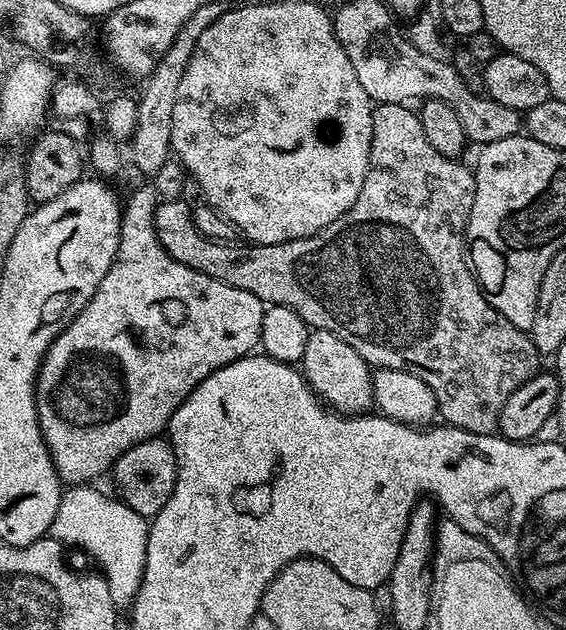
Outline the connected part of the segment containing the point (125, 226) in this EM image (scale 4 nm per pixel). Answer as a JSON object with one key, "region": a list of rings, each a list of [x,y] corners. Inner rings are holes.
{"region":[[[136,191],[126,199],[120,212],[120,244],[116,250],[115,261],[110,265],[106,277],[102,277],[91,301],[68,322],[68,326],[49,345],[47,353],[44,354],[44,362],[40,364],[40,372],[36,374],[36,412],[40,418],[42,437],[46,441],[57,473],[68,485],[88,485],[96,481],[103,471],[111,472],[117,466],[118,460],[127,456],[133,447],[137,447],[139,443],[155,440],[159,436],[156,434],[159,431],[161,434],[167,428],[170,417],[174,417],[178,405],[186,401],[192,389],[207,375],[244,358],[245,355],[253,354],[260,347],[265,303],[246,289],[234,289],[234,285],[226,285],[214,277],[206,277],[206,273],[198,273],[198,269],[190,269],[190,265],[174,261],[174,257],[170,257],[166,249],[162,249],[156,236],[154,217],[157,202],[158,196],[152,191]]]}

